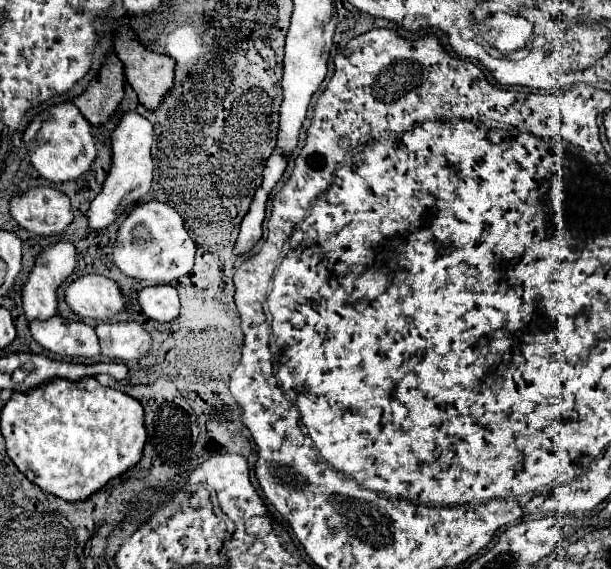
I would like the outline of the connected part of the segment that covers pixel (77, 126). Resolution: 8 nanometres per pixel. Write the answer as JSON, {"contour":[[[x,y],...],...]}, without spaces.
{"contour":[[[72,102],[50,106],[48,116],[44,120],[42,114],[36,114],[34,120],[26,126],[22,142],[28,148],[32,166],[50,182],[66,182],[80,178],[86,170],[90,170],[96,156],[94,138],[90,134],[90,122]]]}

